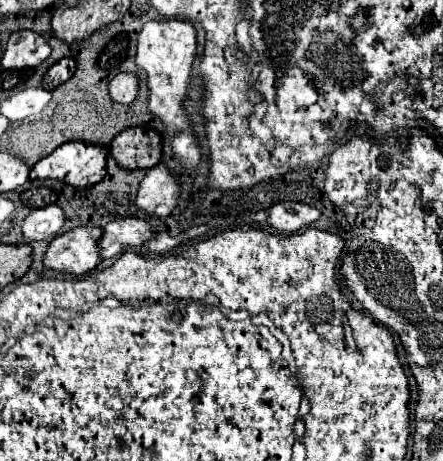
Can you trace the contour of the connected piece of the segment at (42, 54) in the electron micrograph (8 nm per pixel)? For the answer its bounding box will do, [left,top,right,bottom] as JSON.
[1,30,51,70]

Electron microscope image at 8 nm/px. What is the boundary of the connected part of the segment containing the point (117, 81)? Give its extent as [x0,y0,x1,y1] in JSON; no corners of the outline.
[109,72,139,104]

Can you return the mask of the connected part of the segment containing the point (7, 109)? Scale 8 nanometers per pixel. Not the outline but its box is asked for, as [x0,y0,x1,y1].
[1,88,51,122]

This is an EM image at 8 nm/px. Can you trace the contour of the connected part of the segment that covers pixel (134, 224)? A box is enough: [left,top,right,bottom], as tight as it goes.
[101,216,153,260]

